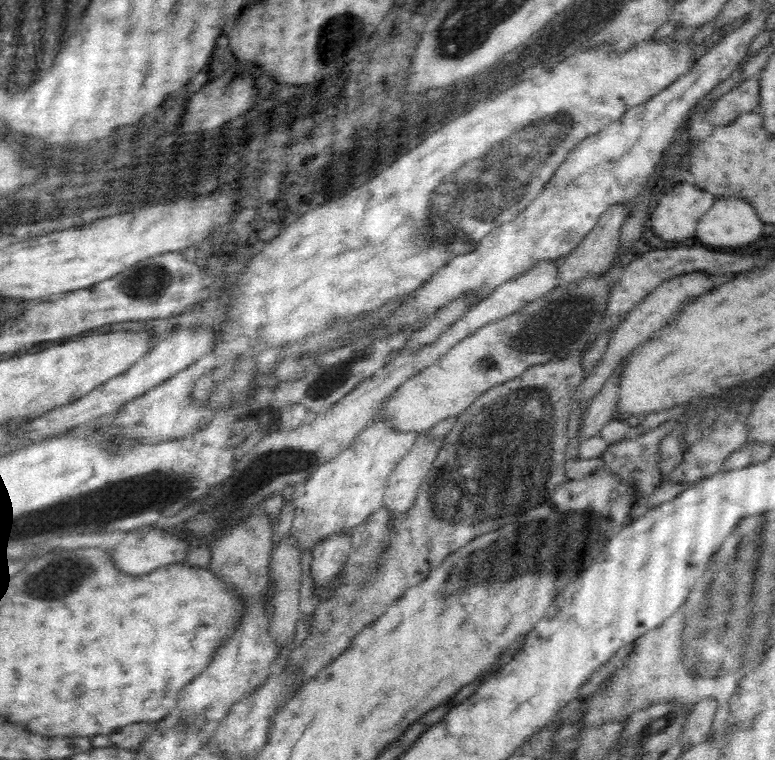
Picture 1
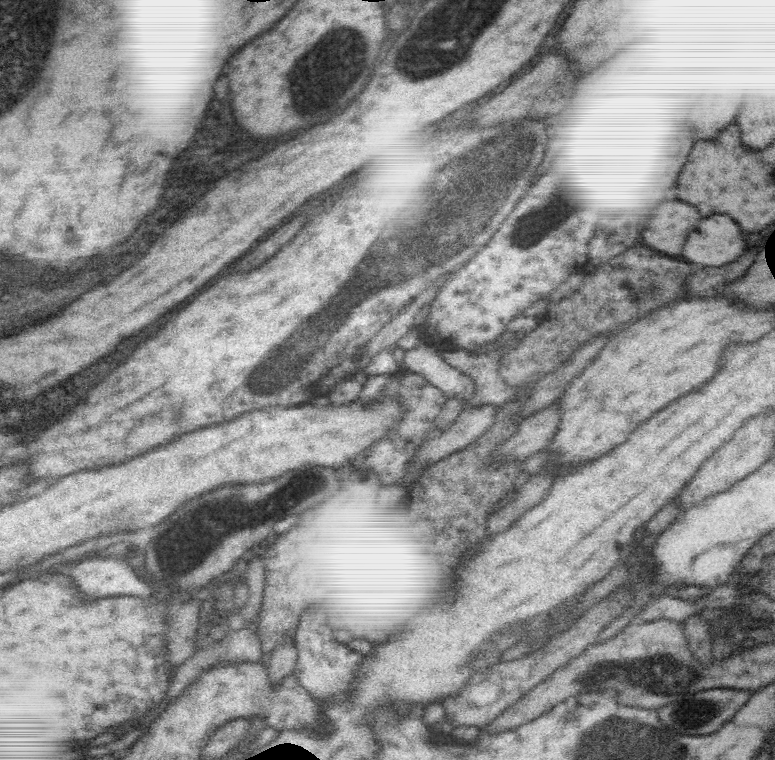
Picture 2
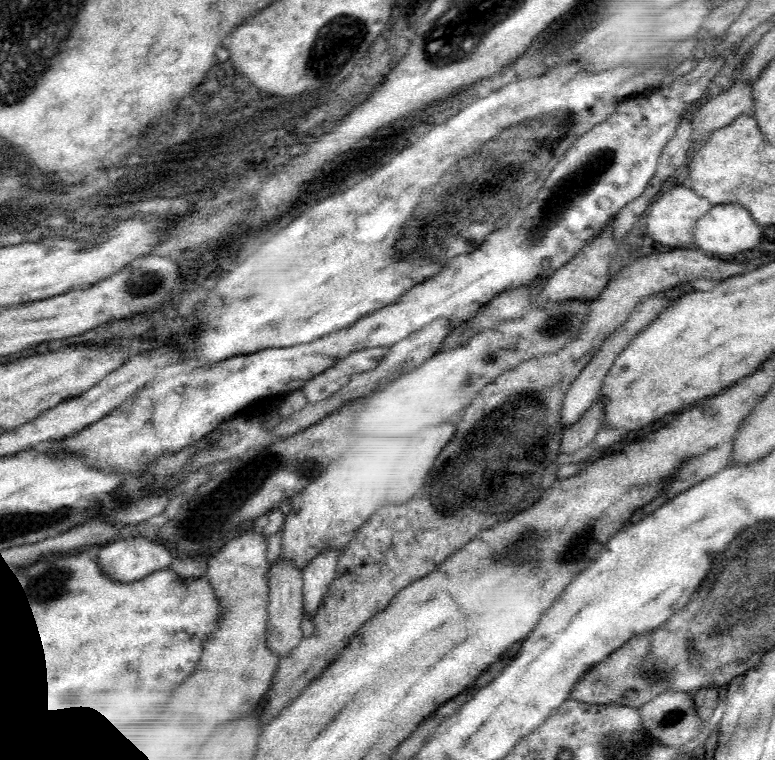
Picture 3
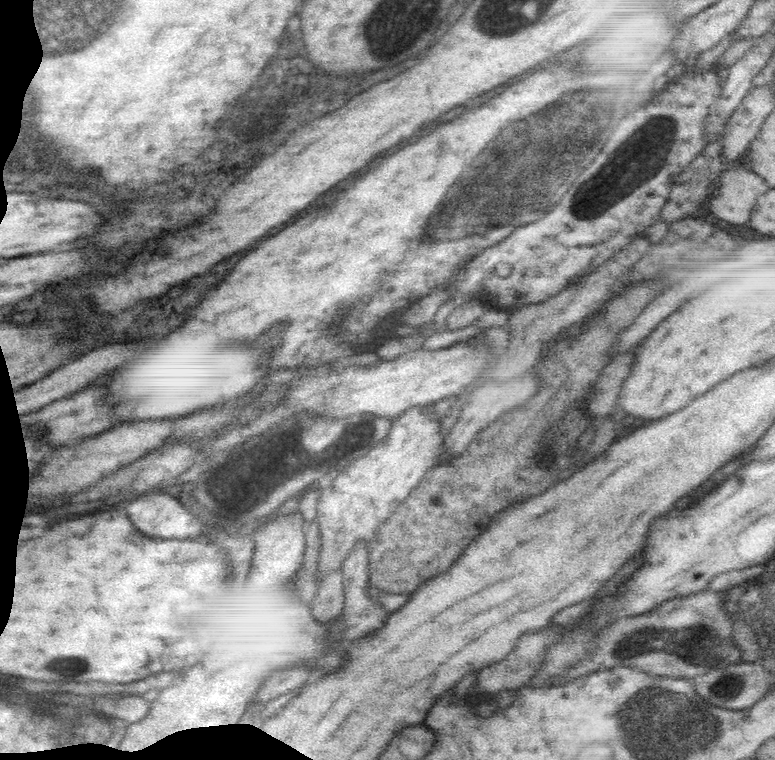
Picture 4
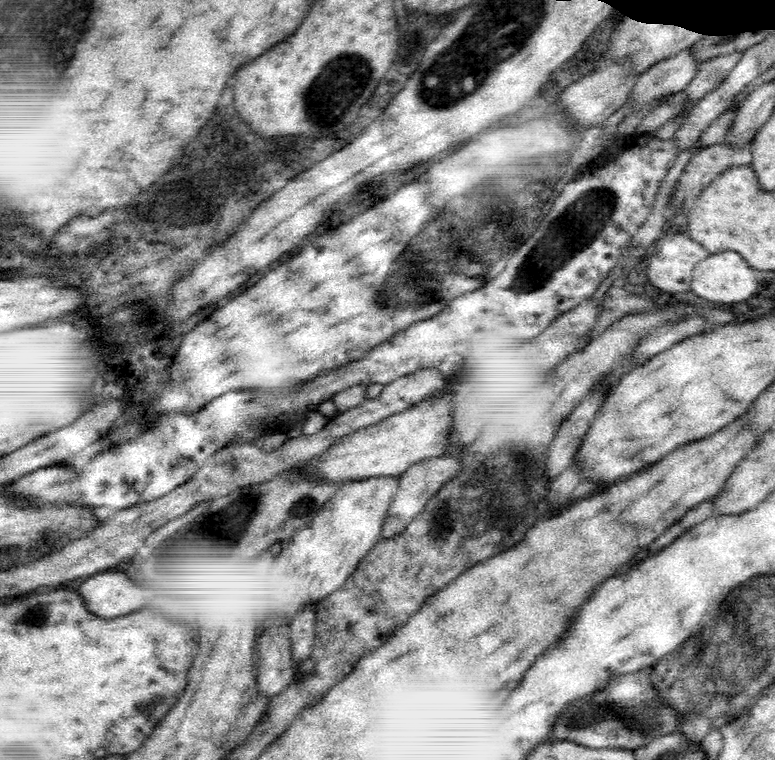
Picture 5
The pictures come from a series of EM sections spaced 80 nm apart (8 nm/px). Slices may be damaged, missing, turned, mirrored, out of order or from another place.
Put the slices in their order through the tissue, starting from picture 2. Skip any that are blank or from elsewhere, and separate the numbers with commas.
2, 4, 5, 3, 1

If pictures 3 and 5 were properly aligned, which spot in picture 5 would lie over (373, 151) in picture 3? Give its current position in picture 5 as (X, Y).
(375, 186)

